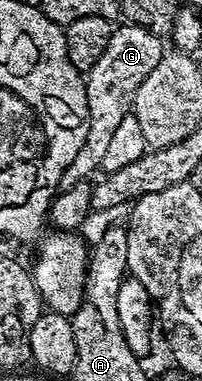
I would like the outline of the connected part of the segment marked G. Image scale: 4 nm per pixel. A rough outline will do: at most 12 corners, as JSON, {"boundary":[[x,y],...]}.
{"boundary":[[122,22],[85,73],[88,134],[59,189],[93,177],[163,37]]}

